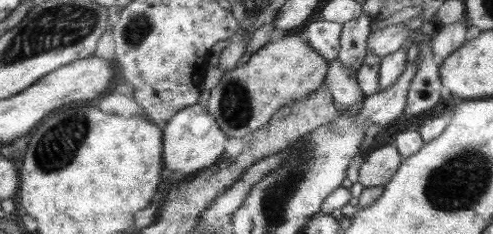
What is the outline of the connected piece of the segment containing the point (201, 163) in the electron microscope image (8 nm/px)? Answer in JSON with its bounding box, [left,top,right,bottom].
[163,103,228,180]

